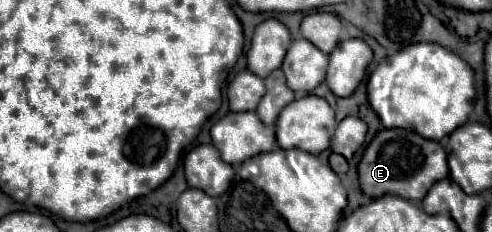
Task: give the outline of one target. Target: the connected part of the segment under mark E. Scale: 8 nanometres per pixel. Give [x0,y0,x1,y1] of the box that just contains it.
[358,128,448,200]

